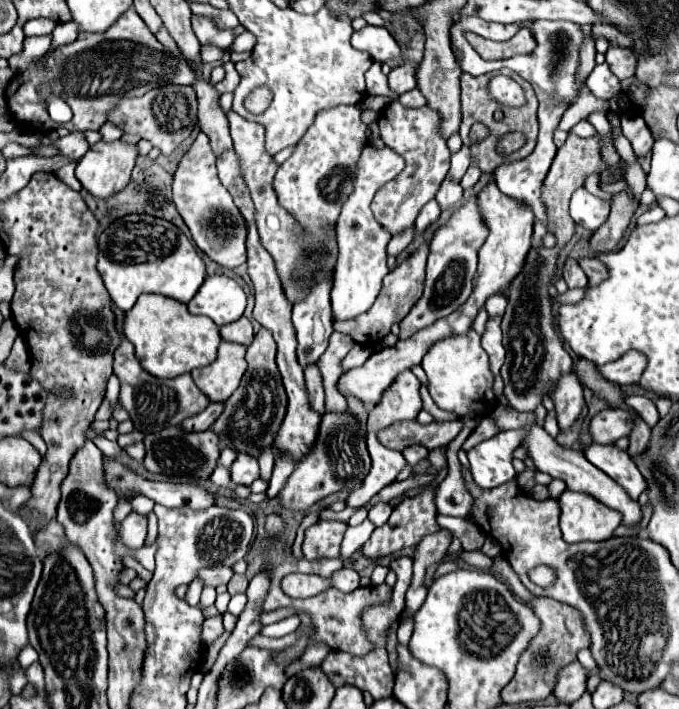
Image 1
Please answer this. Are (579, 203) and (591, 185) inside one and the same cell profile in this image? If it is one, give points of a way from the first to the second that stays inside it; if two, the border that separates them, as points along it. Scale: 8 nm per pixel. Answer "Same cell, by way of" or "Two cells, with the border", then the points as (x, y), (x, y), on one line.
Two cells, with the border (584, 187), (591, 194), (594, 194), (595, 196), (598, 196), (599, 198), (606, 200), (610, 204)

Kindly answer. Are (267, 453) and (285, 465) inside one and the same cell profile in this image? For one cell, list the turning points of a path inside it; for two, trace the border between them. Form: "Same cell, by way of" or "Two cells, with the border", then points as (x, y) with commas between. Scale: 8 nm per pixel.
Two cells, with the border (269, 483), (270, 478), (272, 478), (272, 472), (274, 472), (274, 464), (276, 463), (276, 453)

